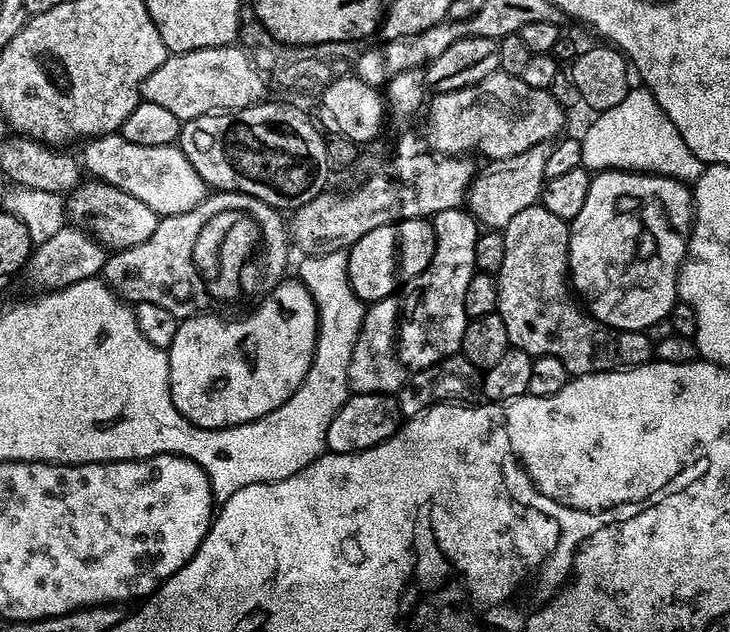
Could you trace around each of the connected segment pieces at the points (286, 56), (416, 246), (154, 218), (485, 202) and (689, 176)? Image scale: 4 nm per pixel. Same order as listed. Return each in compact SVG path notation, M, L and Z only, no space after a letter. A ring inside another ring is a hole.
M255 18L245 19L241 23L238 38L246 52L250 53L253 65L273 85L275 83L280 88L300 92L323 91L330 82L351 71L360 53L359 45L349 40L316 44L283 44L270 35Z
M427 219L400 220L396 224L378 226L347 249L348 277L354 294L365 302L375 302L396 292L410 278L422 274L430 266L436 249L436 230Z
M93 179L79 183L67 193L66 216L75 227L95 236L108 250L129 248L138 246L138 242L146 242L160 221L160 217L150 210L150 206L146 206L146 202L138 202L138 198Z
M551 143L530 146L522 154L514 154L505 160L488 160L485 168L472 177L472 187L468 189L466 208L485 229L503 230L514 214L526 210L537 203L540 191L544 189L546 158L550 158Z
M643 86L629 87L626 98L618 102L618 106L610 106L610 110L597 112L591 117L592 125L585 130L584 136L579 137L582 146L580 162L589 173L598 172L647 172L649 176L669 176L675 180L694 182L704 173L705 165L686 146L682 134L674 127L674 122L666 118L662 106L658 106L656 99Z

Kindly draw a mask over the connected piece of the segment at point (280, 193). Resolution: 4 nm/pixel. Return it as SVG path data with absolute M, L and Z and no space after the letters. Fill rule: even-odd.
M270 103L183 121L178 146L209 189L250 194L274 209L295 210L329 187L328 141L302 109Z

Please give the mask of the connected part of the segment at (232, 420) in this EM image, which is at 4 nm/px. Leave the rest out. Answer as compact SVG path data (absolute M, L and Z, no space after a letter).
M285 278L260 302L245 320L223 320L220 314L197 314L180 320L178 334L174 334L174 342L166 349L170 394L174 406L191 424L197 424L199 428L229 428L254 422L270 414L270 410L278 410L278 406L302 386L302 378L306 378L312 365L316 345L314 298L299 279Z

